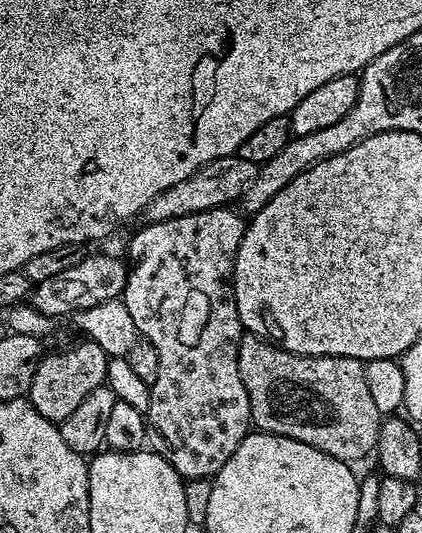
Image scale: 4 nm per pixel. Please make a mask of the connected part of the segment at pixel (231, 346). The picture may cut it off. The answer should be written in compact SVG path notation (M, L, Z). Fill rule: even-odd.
M226 206L224 208L212 208L211 210L203 210L202 212L196 212L195 214L187 214L186 216L180 216L179 218L171 218L170 220L154 220L152 222L146 223L146 228L141 228L137 233L133 236L133 241L129 244L129 256L128 259L130 261L137 260L134 264L131 264L129 268L129 276L125 279L125 291L123 293L123 299L125 305L127 306L127 311L130 312L131 318L137 324L137 331L140 333L144 339L149 340L150 344L154 346L157 355L159 356L159 370L158 377L150 387L149 390L149 410L147 413L147 423L155 433L155 436L158 436L159 439L162 440L163 443L166 444L166 448L163 448L163 455L166 460L169 461L169 464L176 472L178 472L186 481L191 480L204 480L206 478L212 478L217 475L218 470L223 466L223 462L227 462L227 458L231 458L231 454L235 454L235 450L239 446L239 442L243 442L243 438L249 435L251 431L251 417L249 415L249 399L247 398L247 390L243 386L243 378L239 378L239 342L241 341L243 335L243 329L241 326L241 319L239 318L239 314L237 313L237 303L235 302L235 298L233 297L233 263L235 262L235 258L237 257L237 247L241 245L241 239L243 238L243 234L245 233L245 229L247 227L247 220L244 215L240 211L232 212L234 209L232 207Z

